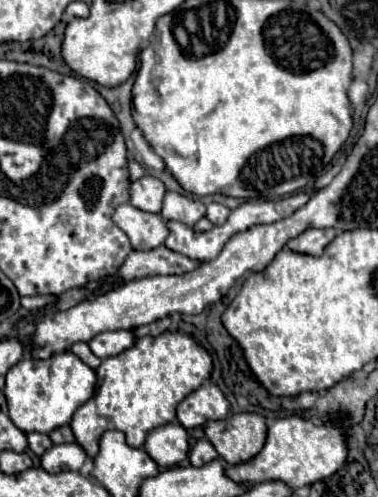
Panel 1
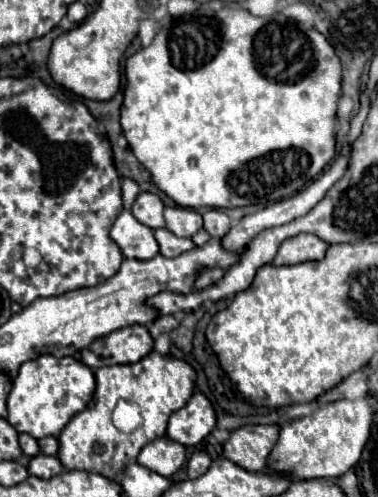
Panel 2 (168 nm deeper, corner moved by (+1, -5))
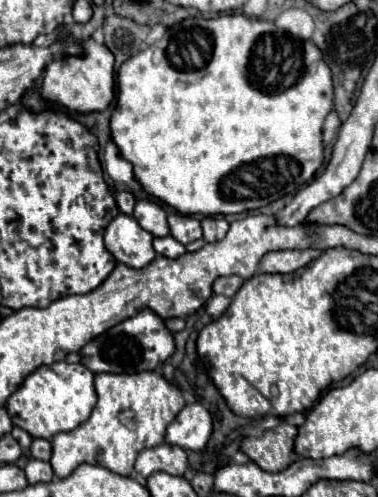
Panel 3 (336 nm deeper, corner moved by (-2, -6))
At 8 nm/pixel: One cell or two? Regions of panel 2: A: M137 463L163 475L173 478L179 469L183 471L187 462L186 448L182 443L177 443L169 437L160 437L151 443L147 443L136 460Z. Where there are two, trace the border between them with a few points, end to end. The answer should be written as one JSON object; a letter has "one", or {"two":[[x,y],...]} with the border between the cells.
{"A":"one"}

